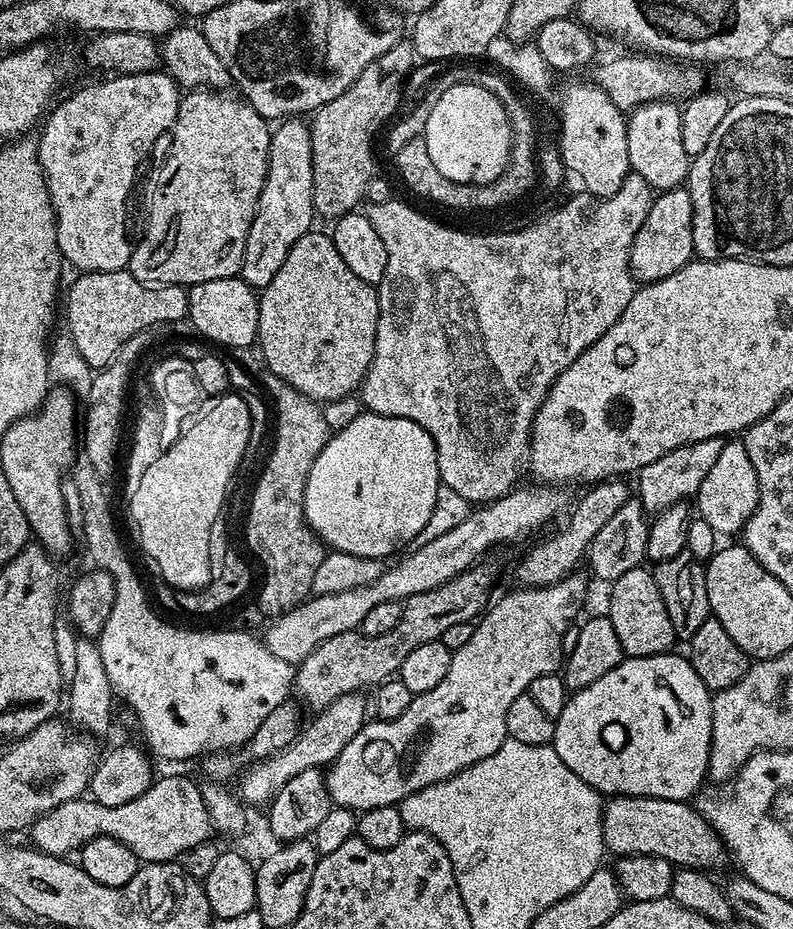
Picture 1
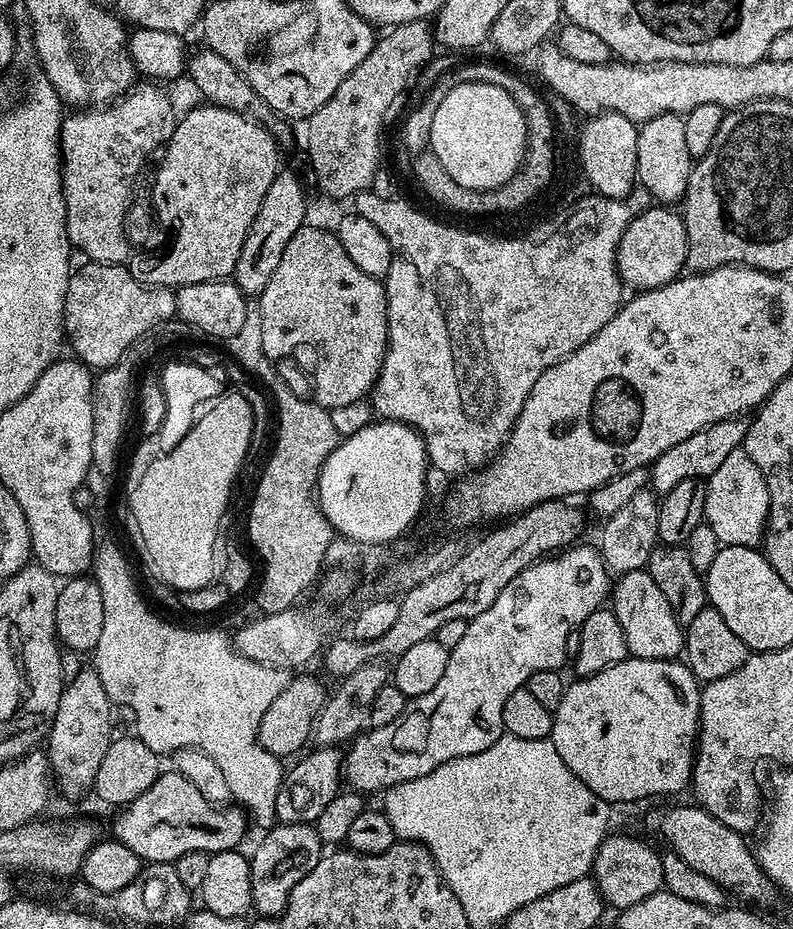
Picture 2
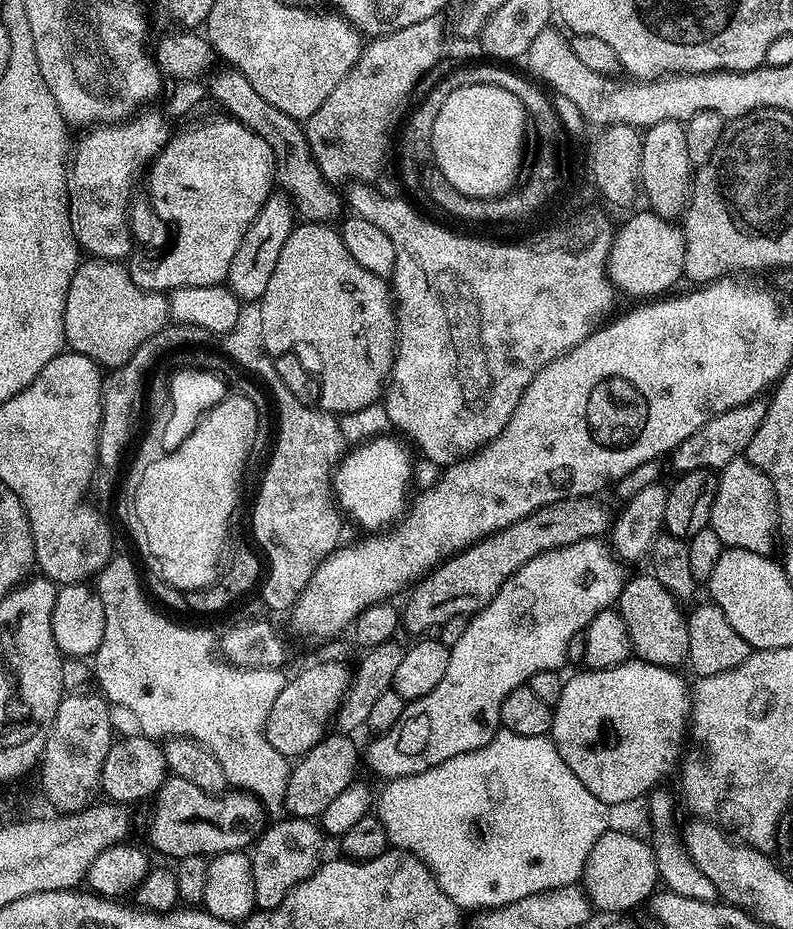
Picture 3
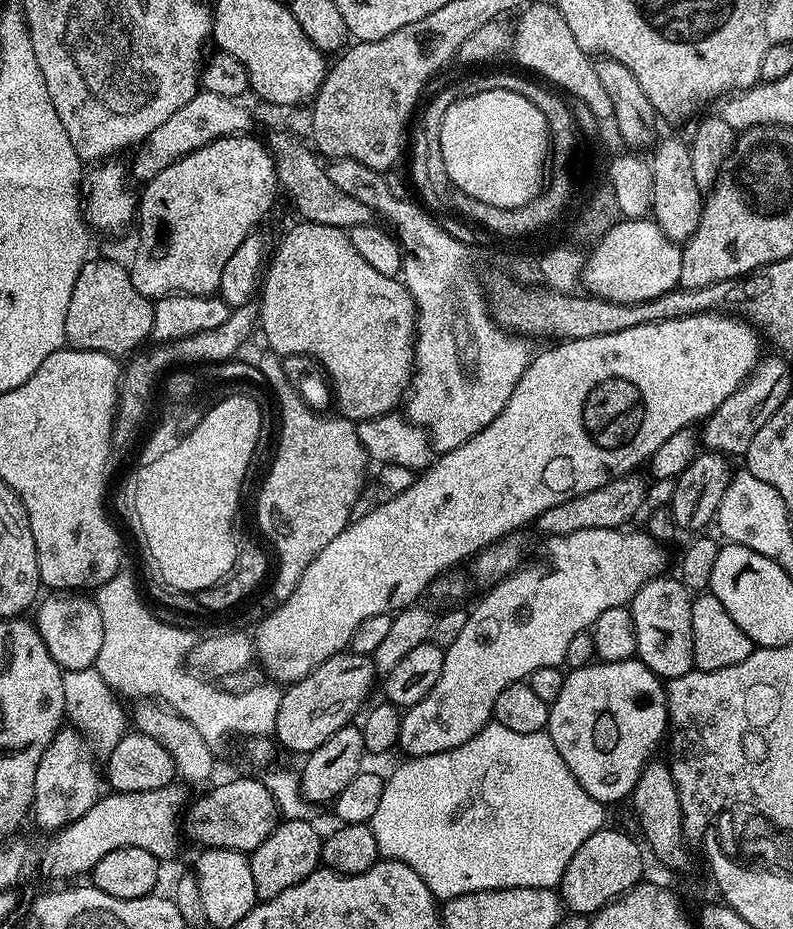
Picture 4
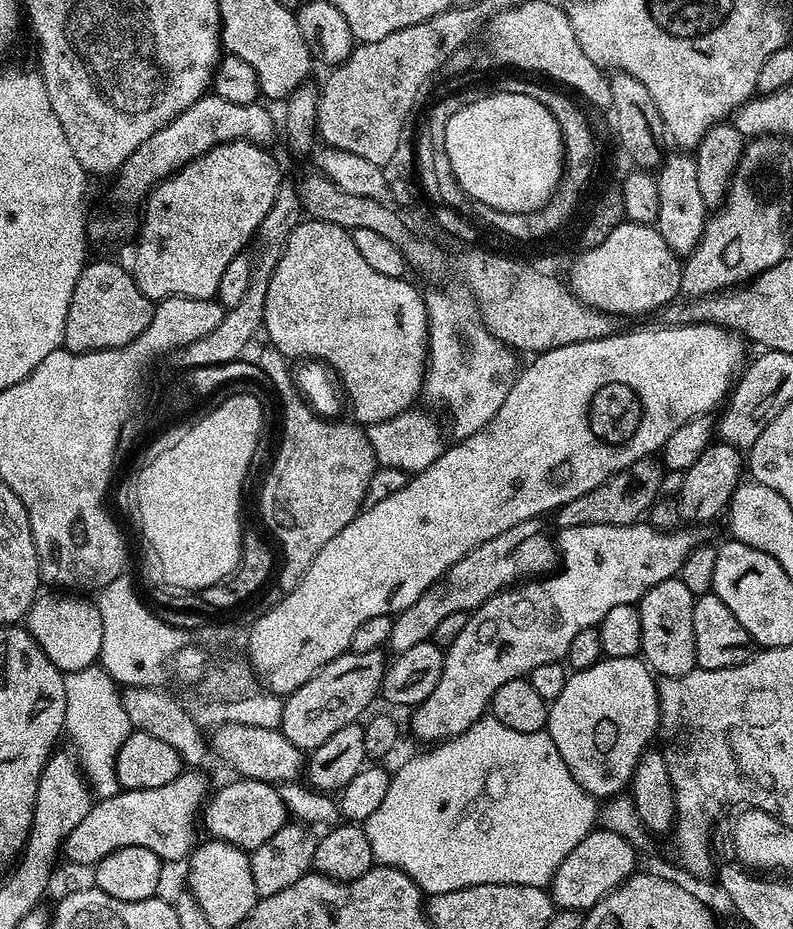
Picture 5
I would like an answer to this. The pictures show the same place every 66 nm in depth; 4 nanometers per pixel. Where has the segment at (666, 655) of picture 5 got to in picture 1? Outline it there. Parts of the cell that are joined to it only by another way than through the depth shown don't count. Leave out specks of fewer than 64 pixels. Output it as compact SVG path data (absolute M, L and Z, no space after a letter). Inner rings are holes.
M645 568L627 570L610 584L612 593L608 596L606 615L618 633L625 657L662 654L677 643L674 626L670 626L670 614L666 614L666 602L662 602L662 594L658 594L658 582L654 582L652 572Z

